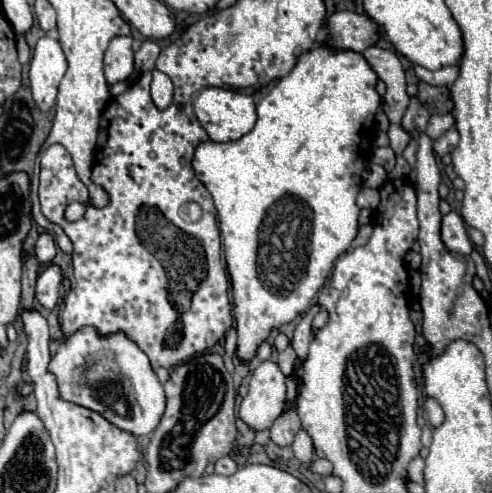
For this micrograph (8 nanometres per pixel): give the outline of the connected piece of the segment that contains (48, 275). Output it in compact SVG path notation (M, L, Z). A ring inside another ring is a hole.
M50 263L36 281L36 299L46 307L46 309L54 309L58 303L58 291L60 291L60 283L62 283L62 271L58 265Z

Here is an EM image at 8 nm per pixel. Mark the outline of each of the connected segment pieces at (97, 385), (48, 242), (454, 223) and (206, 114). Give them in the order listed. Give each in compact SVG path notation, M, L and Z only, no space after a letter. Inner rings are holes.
M92 327L78 329L58 345L48 371L56 375L60 399L92 409L132 435L150 435L160 423L166 403L162 383L148 355L124 333L100 335ZM100 353L114 353L116 361L112 361L112 357L96 357Z
M40 233L38 241L36 241L36 257L40 263L50 263L56 255L56 243L54 243L54 237L50 233Z
M450 211L448 215L442 217L442 243L452 251L460 255L470 255L472 253L472 243L466 233L466 225L460 219L458 213Z
M206 87L200 93L194 95L192 99L194 105L194 115L202 129L208 133L212 141L236 141L242 135L250 133L254 123L256 123L256 105L250 95L222 89L222 87Z

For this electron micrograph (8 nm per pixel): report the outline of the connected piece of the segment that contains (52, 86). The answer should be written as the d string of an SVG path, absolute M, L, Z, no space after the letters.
M46 35L38 39L30 61L30 89L42 113L56 103L60 79L66 73L66 57L56 37Z

